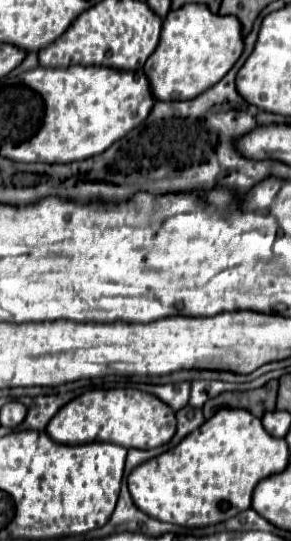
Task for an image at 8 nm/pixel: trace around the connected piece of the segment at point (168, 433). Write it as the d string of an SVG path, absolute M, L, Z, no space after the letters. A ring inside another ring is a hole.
M92 389L66 403L46 427L52 441L80 445L92 441L118 443L126 449L154 449L172 439L176 433L174 411L158 397L138 389Z

